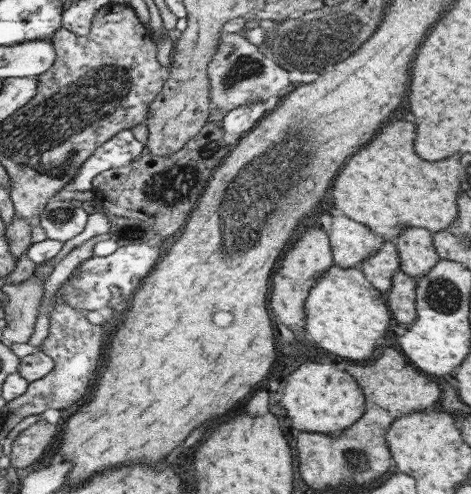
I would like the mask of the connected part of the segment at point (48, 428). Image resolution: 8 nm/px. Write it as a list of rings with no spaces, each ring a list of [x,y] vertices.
[[[41,418],[30,427],[26,428],[13,442],[9,455],[11,468],[26,468],[36,460],[42,460],[44,452],[54,444],[58,436],[58,425]]]

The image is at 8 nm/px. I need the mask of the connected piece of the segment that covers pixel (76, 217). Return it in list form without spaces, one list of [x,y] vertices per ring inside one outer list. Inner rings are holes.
[[[54,198],[39,216],[39,225],[46,230],[47,239],[64,243],[84,230],[89,214],[82,207],[75,207],[71,201]]]

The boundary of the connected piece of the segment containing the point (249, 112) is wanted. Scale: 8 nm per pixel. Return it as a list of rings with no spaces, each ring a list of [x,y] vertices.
[[[249,102],[225,114],[221,120],[224,138],[234,142],[252,130],[266,113],[265,102]]]

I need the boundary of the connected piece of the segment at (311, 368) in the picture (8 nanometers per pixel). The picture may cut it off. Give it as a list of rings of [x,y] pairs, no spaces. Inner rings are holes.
[[[308,362],[298,366],[290,376],[279,402],[292,420],[292,426],[313,433],[338,434],[354,424],[365,411],[365,397],[361,386],[349,373],[332,364]]]

